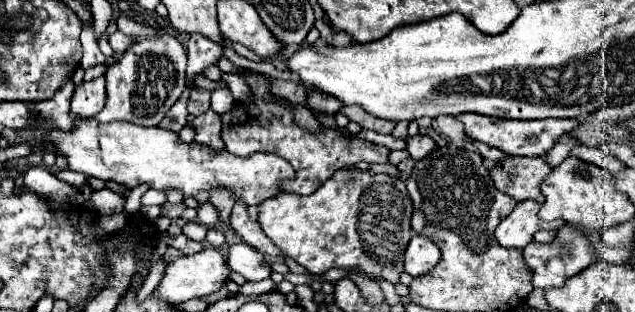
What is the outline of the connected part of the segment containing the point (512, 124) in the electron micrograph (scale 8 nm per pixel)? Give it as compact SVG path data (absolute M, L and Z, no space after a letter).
M459 114L457 118L463 122L469 138L495 146L511 156L545 156L555 146L555 140L559 140L561 134L571 132L579 124L579 120L553 120L553 118L549 120L499 120L499 118L483 116L483 114Z

